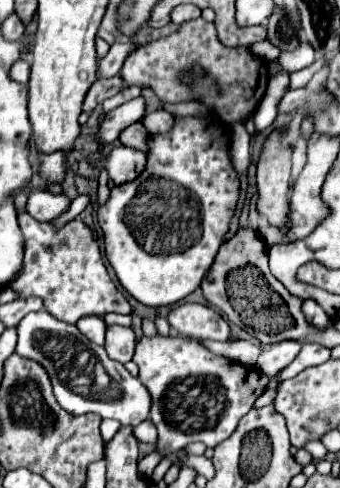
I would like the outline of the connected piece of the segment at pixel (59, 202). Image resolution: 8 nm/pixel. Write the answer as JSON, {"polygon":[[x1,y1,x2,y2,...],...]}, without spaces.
{"polygon":[[34,191,26,201,26,213,30,213,38,221,52,221,56,219,66,207,70,199,66,195,52,195,48,191]]}

